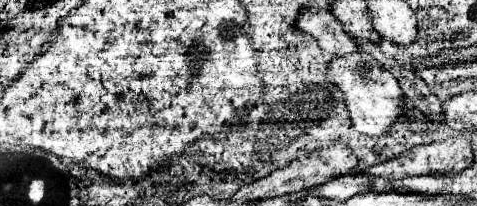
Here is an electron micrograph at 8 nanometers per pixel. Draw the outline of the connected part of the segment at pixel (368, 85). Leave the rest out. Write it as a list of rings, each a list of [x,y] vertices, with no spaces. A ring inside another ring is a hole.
[[[355,53],[347,55],[345,59],[331,59],[329,63],[329,79],[343,91],[343,99],[347,103],[353,127],[369,137],[381,137],[391,131],[395,121],[403,119],[403,91],[399,81],[391,75],[391,71],[383,69],[377,59],[369,53]]]

